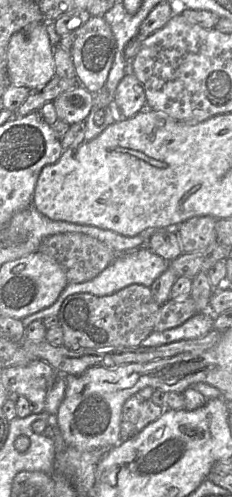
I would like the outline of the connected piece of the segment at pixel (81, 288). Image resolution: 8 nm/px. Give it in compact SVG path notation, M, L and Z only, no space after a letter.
M147 247L135 248L135 250L126 251L123 255L115 259L95 278L81 282L68 283L63 289L58 299L49 307L40 310L34 314L26 316L22 319L23 325L26 327L35 320L43 320L47 316L58 316L60 308L64 300L76 293L89 293L96 296L106 296L113 294L129 285L140 284L150 287L152 283L168 269L168 261L159 255L151 252Z

